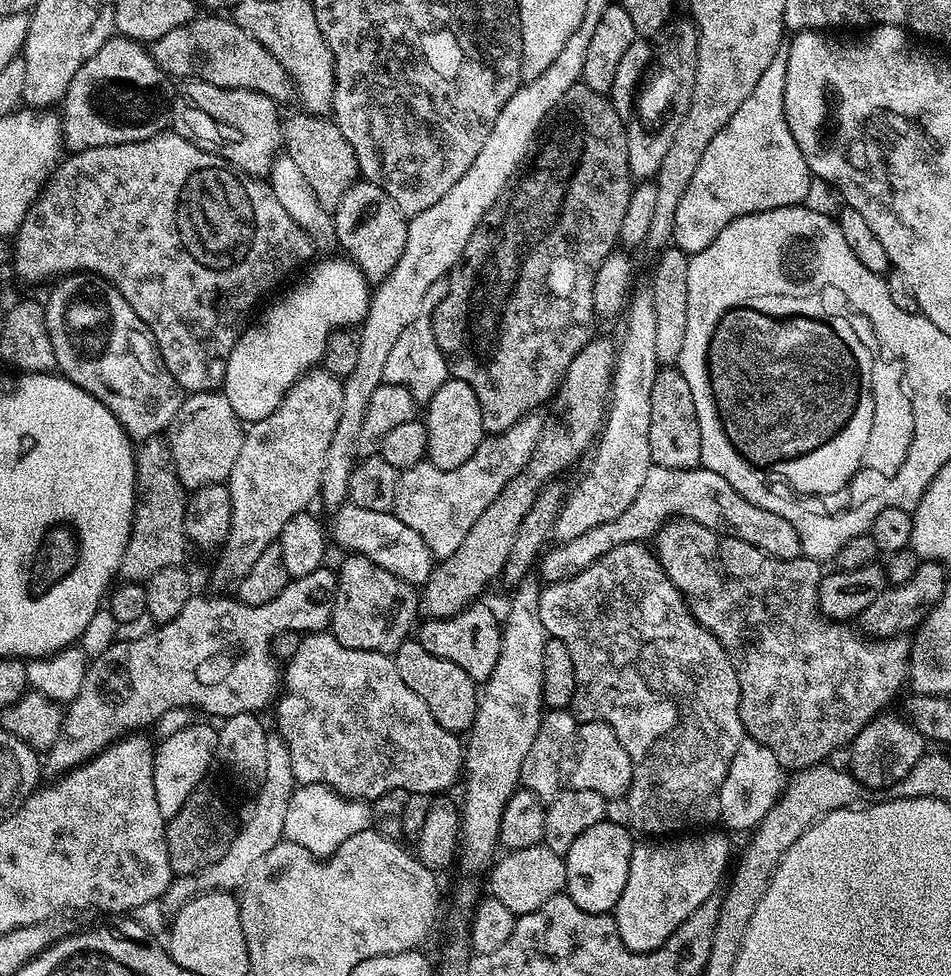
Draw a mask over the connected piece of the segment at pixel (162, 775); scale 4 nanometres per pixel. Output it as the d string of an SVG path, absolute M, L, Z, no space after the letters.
M193 722L178 734L170 734L170 738L159 741L155 745L152 761L154 762L154 795L158 798L158 810L162 810L165 818L170 818L182 810L186 798L195 788L205 783L204 775L208 772L212 760L217 759L215 727Z

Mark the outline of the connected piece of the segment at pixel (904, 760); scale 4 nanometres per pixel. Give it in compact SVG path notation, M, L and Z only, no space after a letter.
M881 714L872 719L848 748L848 771L870 792L882 788L891 790L895 784L902 782L902 778L906 778L906 774L910 774L910 770L914 770L914 766L926 755L924 735L913 724L909 724L907 719L899 715L888 715Z

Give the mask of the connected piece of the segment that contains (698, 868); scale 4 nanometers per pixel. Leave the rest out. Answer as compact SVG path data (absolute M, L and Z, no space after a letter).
M716 830L672 834L667 838L640 838L633 843L630 874L614 909L618 934L631 952L652 952L660 948L702 902L717 895L716 887L720 879L721 884L725 879L733 856L729 837L723 831L712 831Z

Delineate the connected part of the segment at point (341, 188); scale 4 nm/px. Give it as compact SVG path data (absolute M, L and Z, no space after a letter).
M303 110L297 111L297 116L292 116L283 121L282 124L282 148L290 158L298 165L300 173L306 178L310 190L314 190L314 198L322 202L322 206L329 210L335 210L338 202L342 202L342 194L350 190L350 186L355 184L360 176L358 158L354 154L354 146L342 138L342 130L338 130L336 121L327 115L313 116Z

